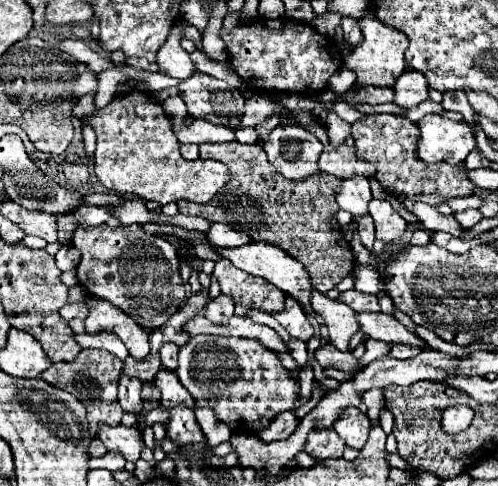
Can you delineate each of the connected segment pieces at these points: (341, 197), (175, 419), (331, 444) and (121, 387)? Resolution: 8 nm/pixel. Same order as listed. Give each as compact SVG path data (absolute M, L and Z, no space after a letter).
M352 176L342 180L340 192L336 194L338 206L350 212L352 216L366 216L370 200L372 200L372 192L370 192L368 178L364 176Z
M180 404L176 408L164 408L164 410L170 414L170 420L166 422L168 440L172 440L176 446L204 442L204 434L196 424L196 418L190 406Z
M328 430L328 432L312 432L312 436L308 436L308 444L306 444L306 452L312 454L316 460L324 460L324 458L340 458L344 452L344 440L340 440L340 436L336 434L336 430Z
M126 374L120 376L118 382L118 402L126 412L138 414L142 410L142 396L140 396L142 382L138 378L130 378Z

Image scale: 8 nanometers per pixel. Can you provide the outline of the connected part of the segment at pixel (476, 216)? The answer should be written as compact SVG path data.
M464 210L464 212L456 212L454 218L458 220L458 224L462 228L472 228L474 224L478 224L482 220L482 214L480 214L480 210Z

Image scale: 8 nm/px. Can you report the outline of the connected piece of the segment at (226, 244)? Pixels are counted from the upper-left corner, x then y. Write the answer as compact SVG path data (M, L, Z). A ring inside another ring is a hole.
M218 222L210 226L210 230L206 232L206 238L216 248L238 248L250 242L248 236L244 236L242 232L236 232L226 224L218 224Z

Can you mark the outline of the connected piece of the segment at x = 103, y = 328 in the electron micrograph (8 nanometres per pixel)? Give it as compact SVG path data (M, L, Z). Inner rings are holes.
M86 298L86 304L90 308L90 314L86 318L88 334L112 332L126 344L132 358L142 360L148 354L148 350L150 350L148 334L128 314L120 312L120 308L116 308L114 304L110 304L106 300L100 300L100 298Z

